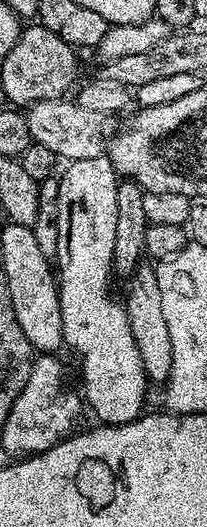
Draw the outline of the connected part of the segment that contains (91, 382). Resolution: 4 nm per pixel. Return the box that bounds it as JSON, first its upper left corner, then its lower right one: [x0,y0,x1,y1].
[53,154,149,425]

